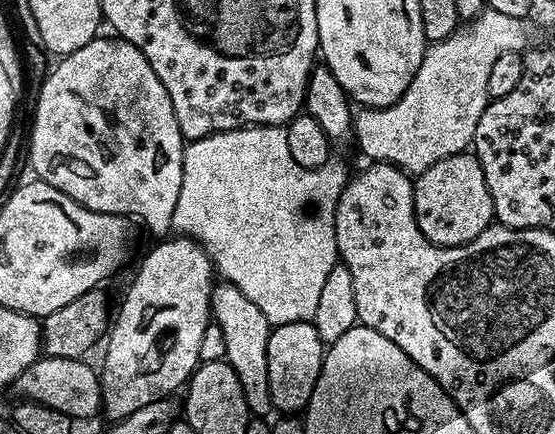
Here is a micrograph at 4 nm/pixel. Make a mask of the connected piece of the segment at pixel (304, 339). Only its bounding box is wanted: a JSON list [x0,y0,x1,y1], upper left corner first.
[266,321,326,416]

